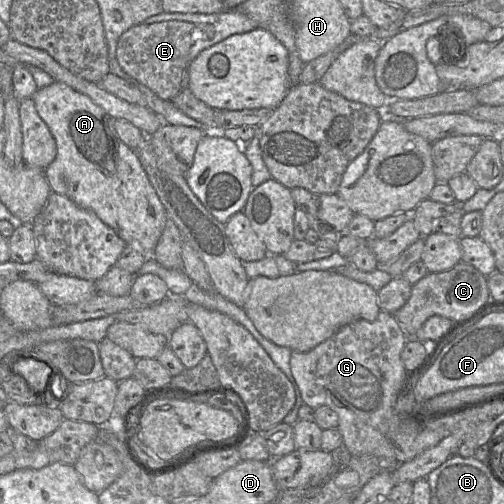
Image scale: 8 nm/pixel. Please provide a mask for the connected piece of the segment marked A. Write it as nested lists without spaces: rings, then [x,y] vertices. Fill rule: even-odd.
[[[54,81],[31,97],[57,146],[54,161],[44,169],[51,190],[95,213],[126,243],[153,257],[168,215],[137,153],[116,135],[111,118],[88,96]]]

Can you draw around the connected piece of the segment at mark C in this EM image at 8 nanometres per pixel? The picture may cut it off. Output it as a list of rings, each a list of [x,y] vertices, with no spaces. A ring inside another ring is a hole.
[[[460,261],[447,271],[428,273],[412,285],[408,301],[393,316],[408,338],[415,337],[415,333],[429,317],[438,315],[451,319],[452,323],[460,322],[470,317],[489,298],[488,276]]]

